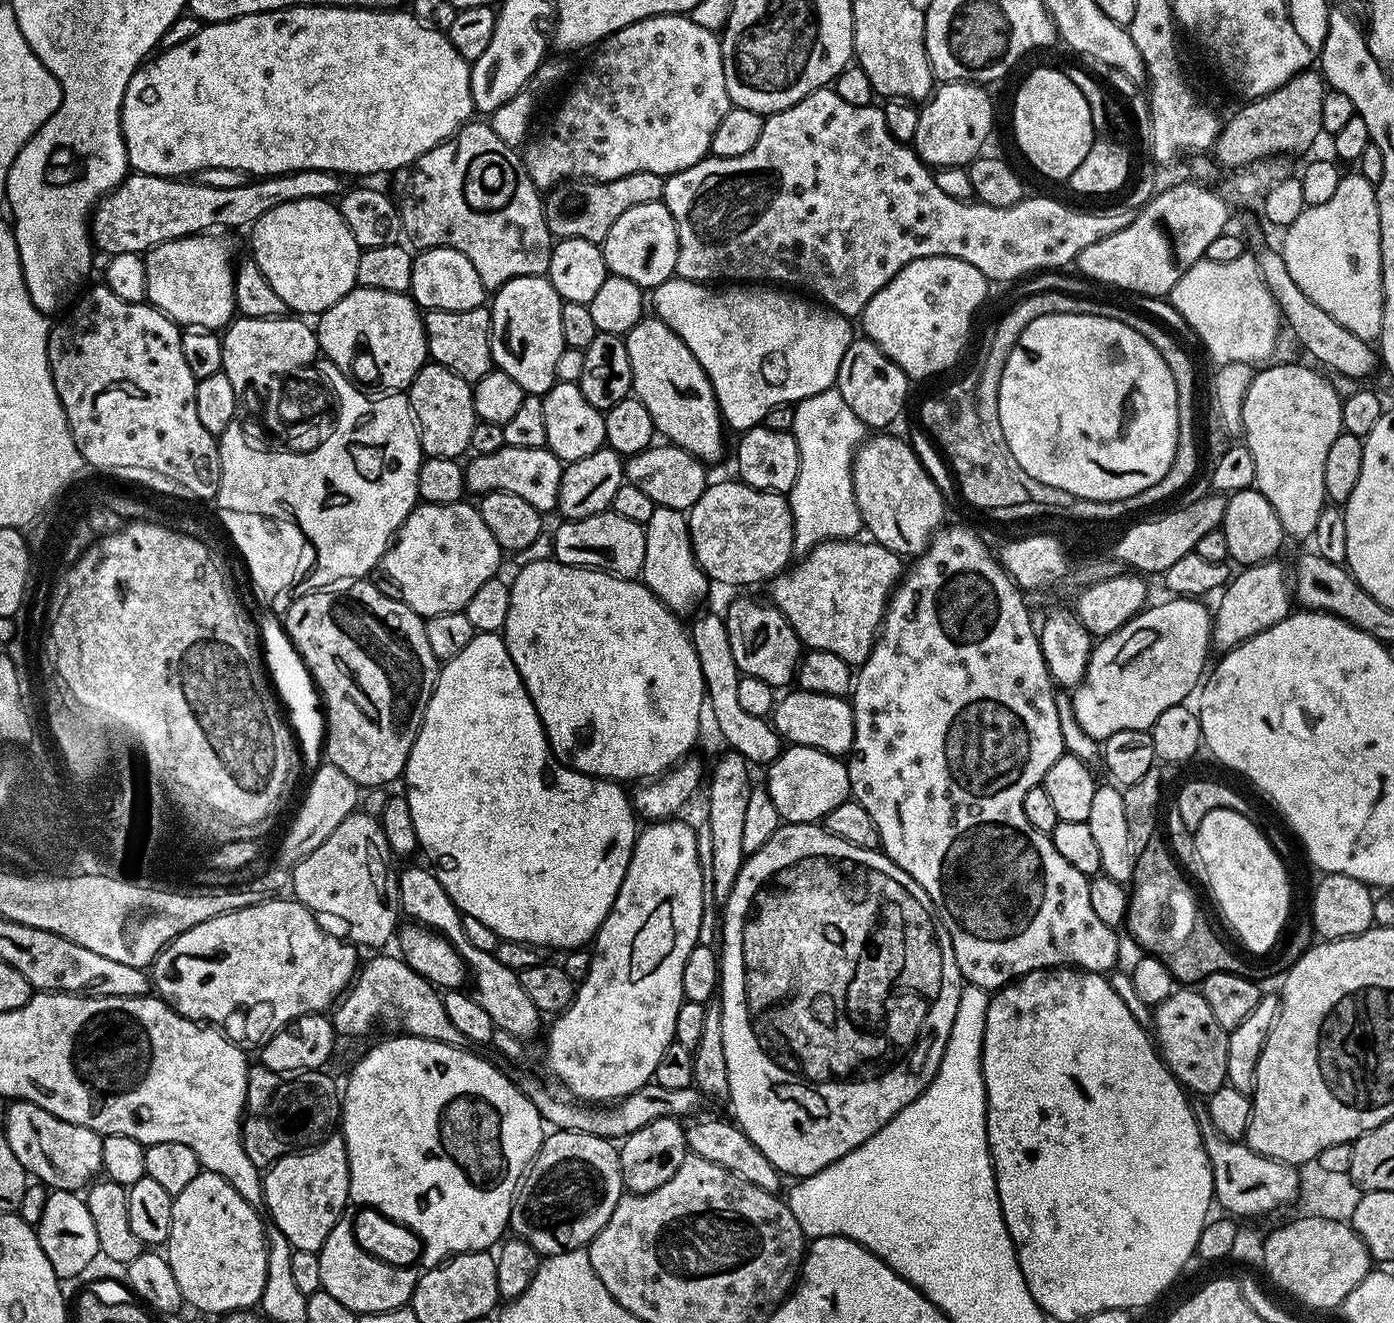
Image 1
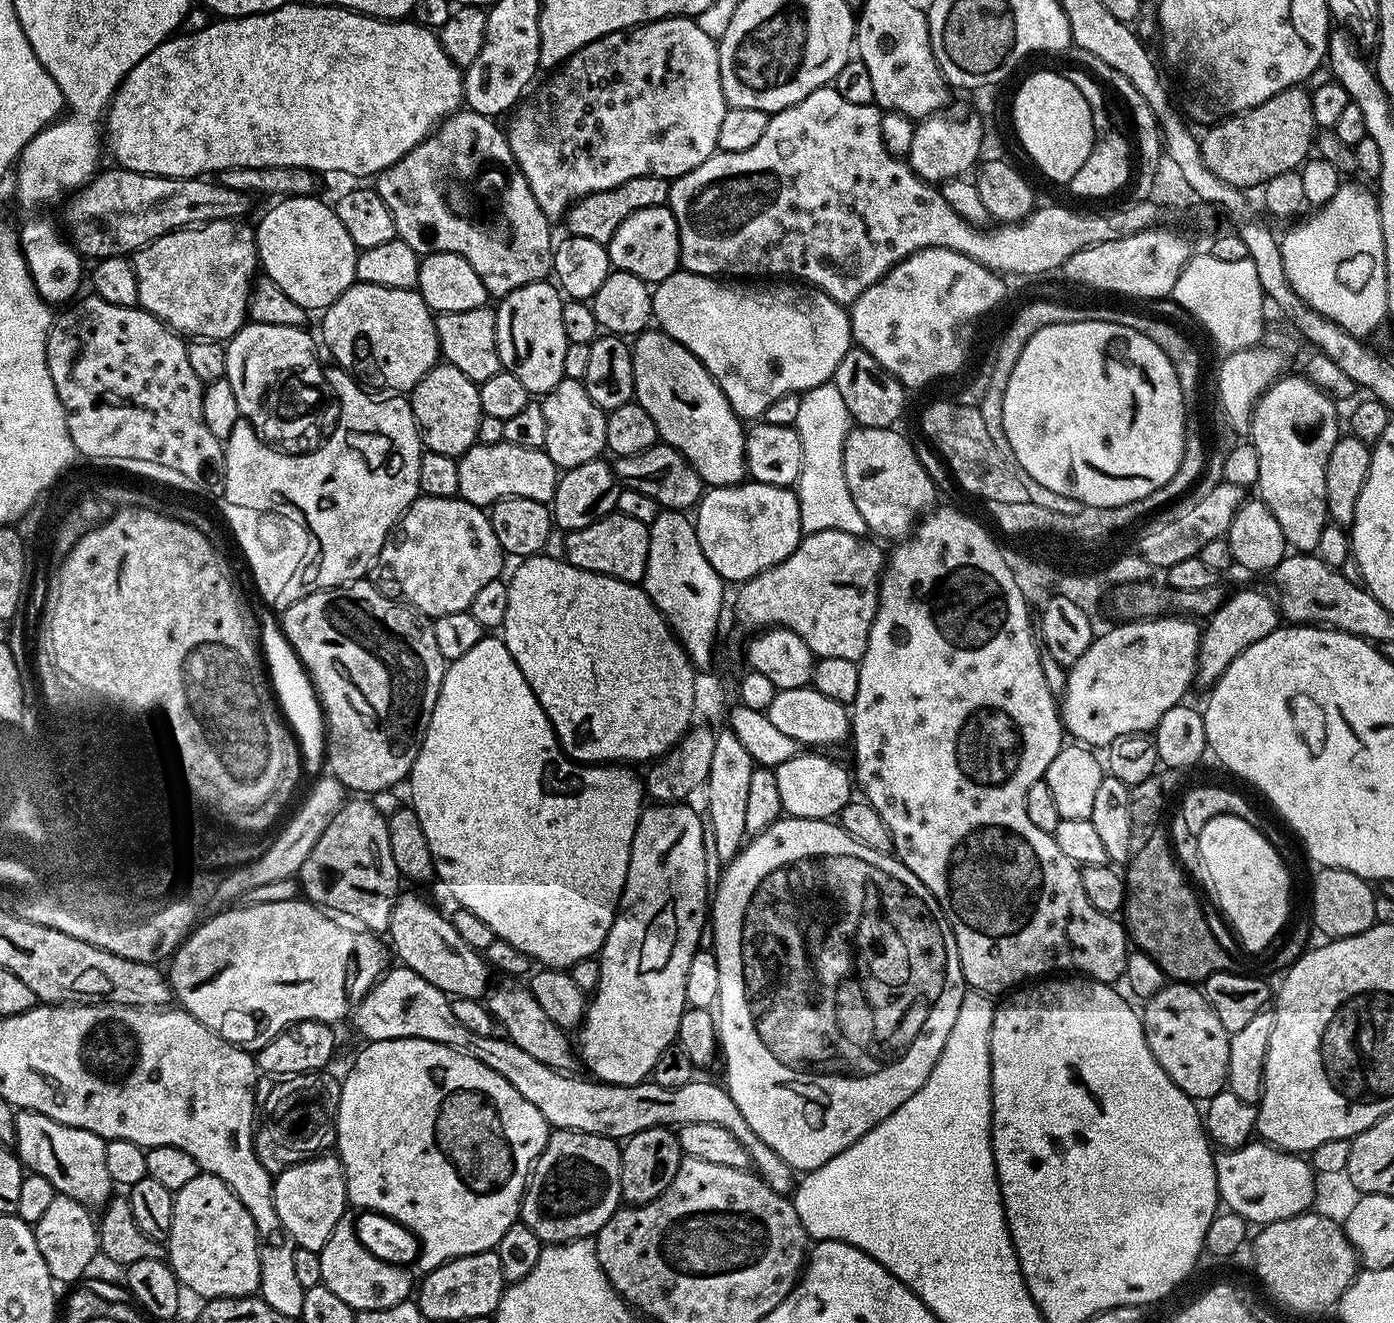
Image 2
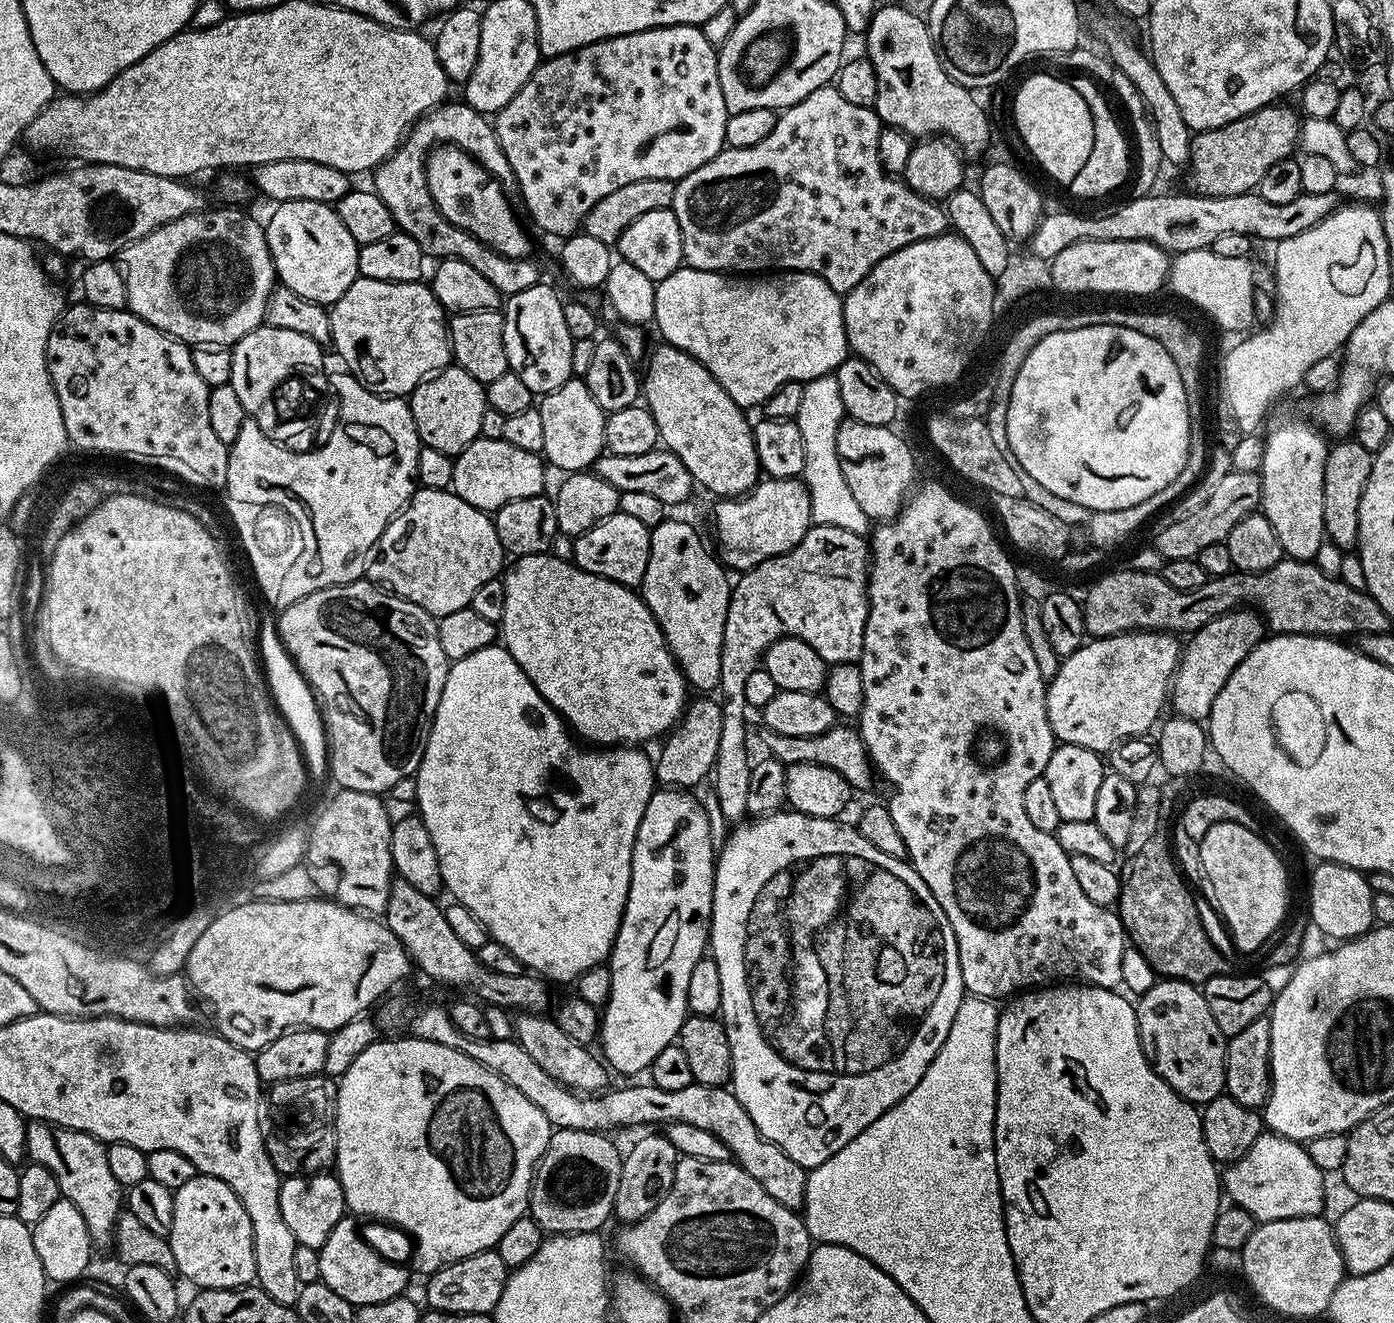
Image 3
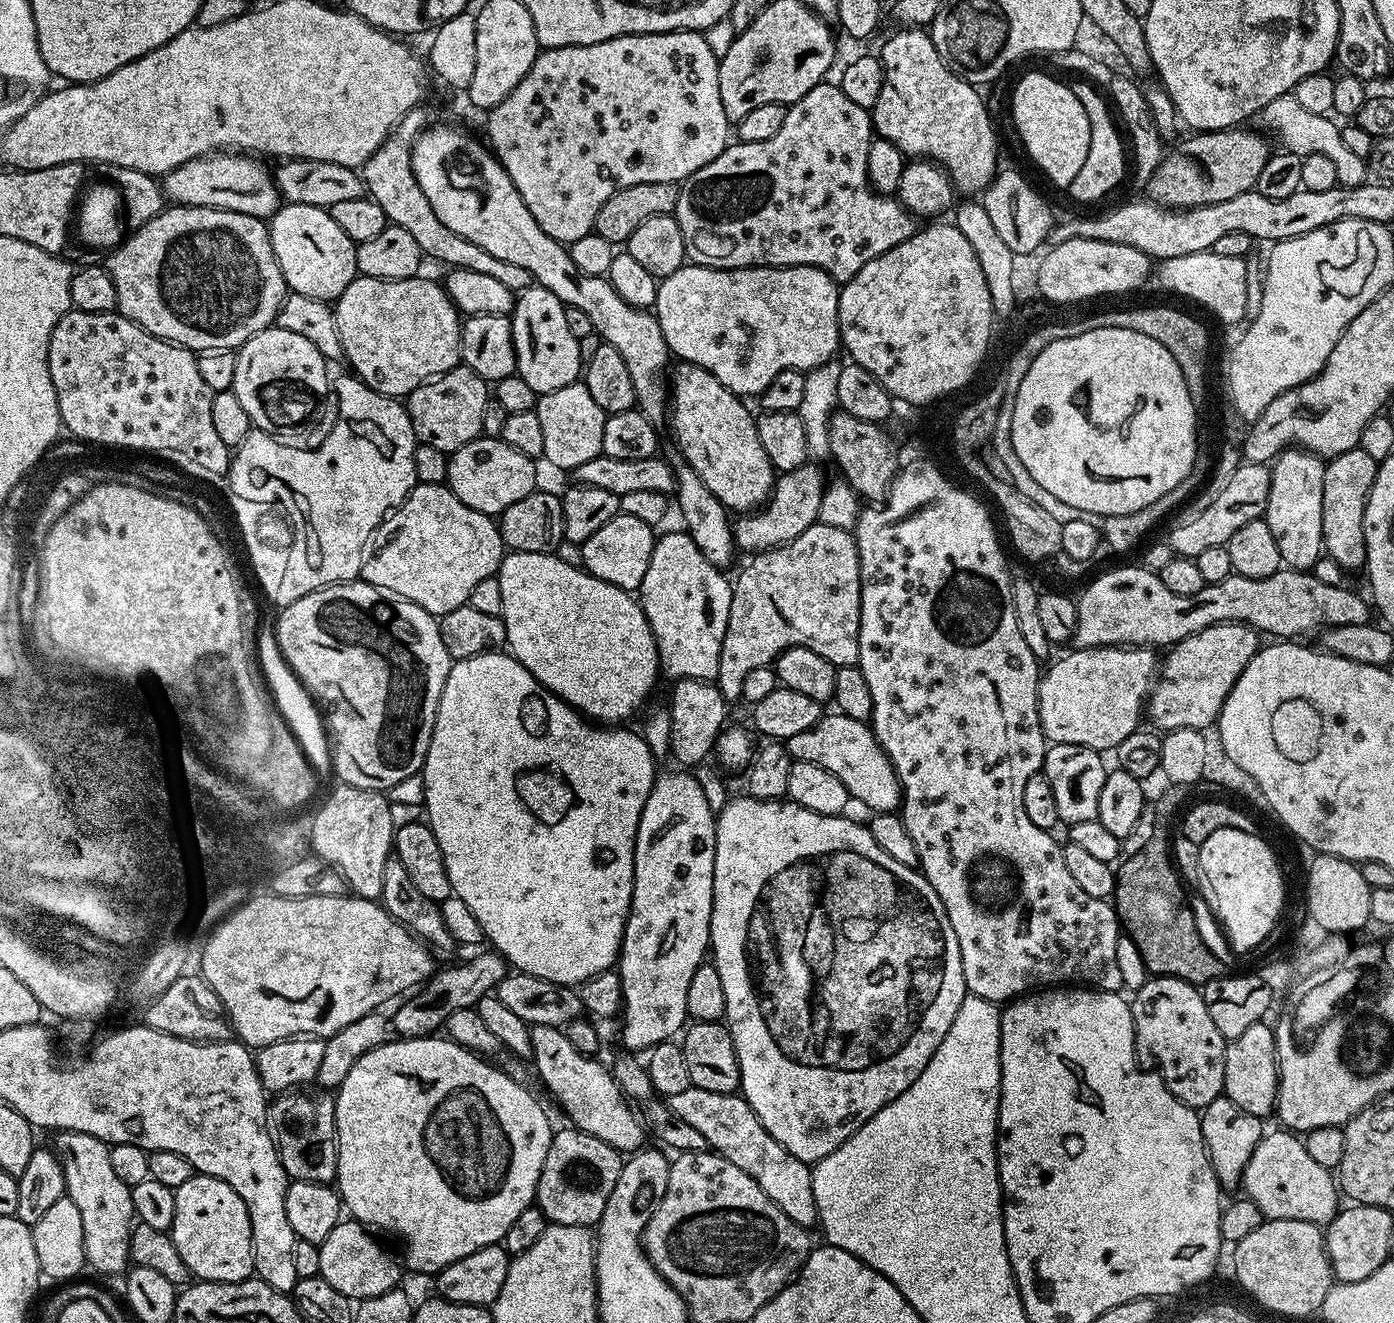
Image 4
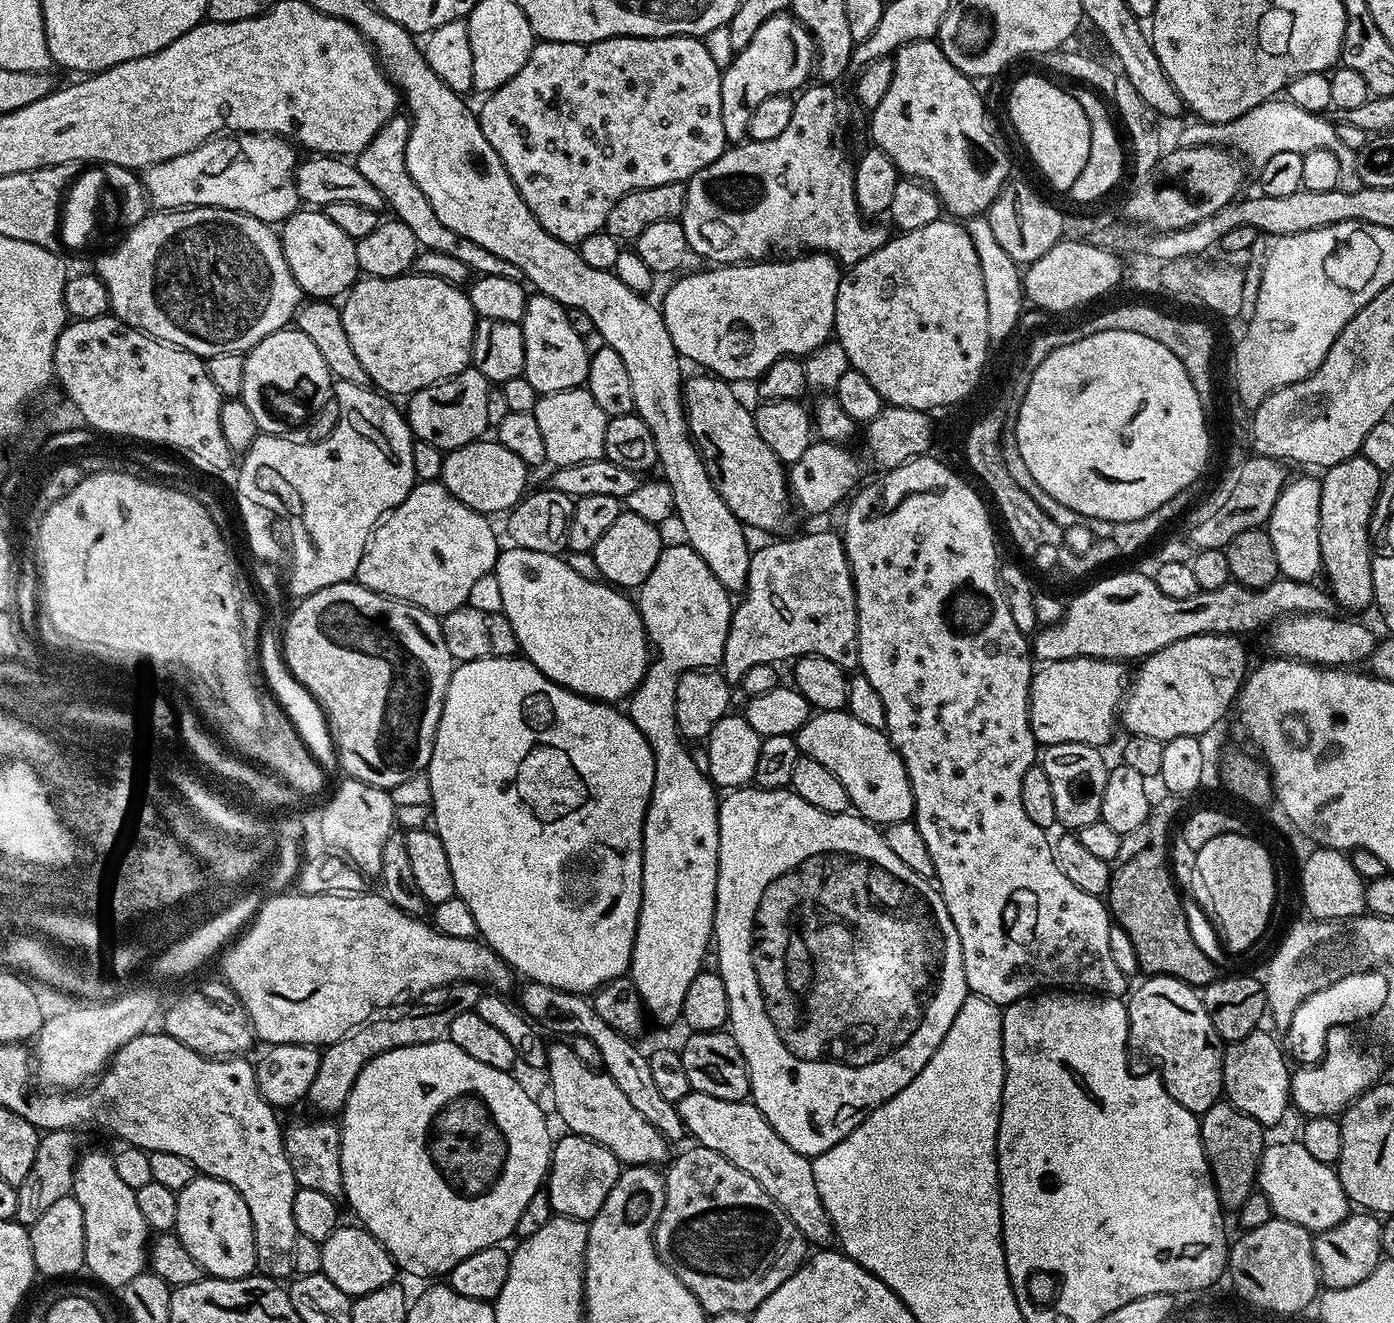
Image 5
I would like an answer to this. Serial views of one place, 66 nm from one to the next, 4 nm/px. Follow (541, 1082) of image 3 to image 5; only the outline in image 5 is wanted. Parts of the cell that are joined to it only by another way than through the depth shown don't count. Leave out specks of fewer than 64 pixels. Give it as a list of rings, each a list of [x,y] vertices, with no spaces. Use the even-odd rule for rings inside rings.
[[[688,1092],[686,1098],[677,1102],[676,1109],[684,1123],[685,1133],[693,1136],[695,1143],[701,1148],[709,1148],[722,1158],[734,1162],[738,1170],[746,1170],[783,1212],[790,1222],[798,1226],[805,1241],[820,1250],[828,1250],[837,1243],[836,1229],[832,1227],[832,1219],[822,1206],[822,1198],[818,1194],[818,1186],[814,1182],[812,1160],[798,1154],[794,1146],[790,1146],[766,1122],[762,1110],[748,1100],[726,1102],[722,1098],[710,1098],[710,1094]]]

